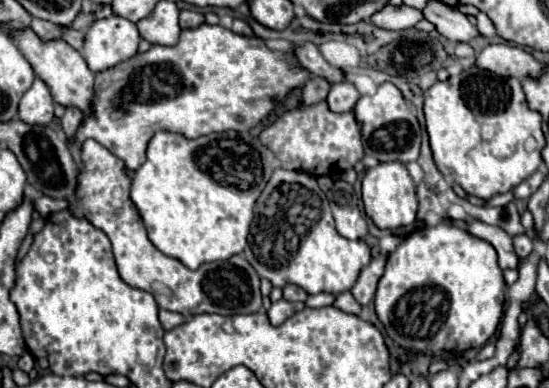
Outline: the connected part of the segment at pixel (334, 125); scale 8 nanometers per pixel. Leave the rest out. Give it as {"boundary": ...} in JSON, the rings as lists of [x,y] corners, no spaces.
{"boundary":[[[326,100],[306,106],[298,104],[282,112],[274,124],[266,126],[260,136],[262,144],[274,152],[276,160],[286,170],[302,170],[312,176],[334,176],[354,168],[364,156],[362,148],[362,124],[358,124],[354,112],[330,112]]]}

